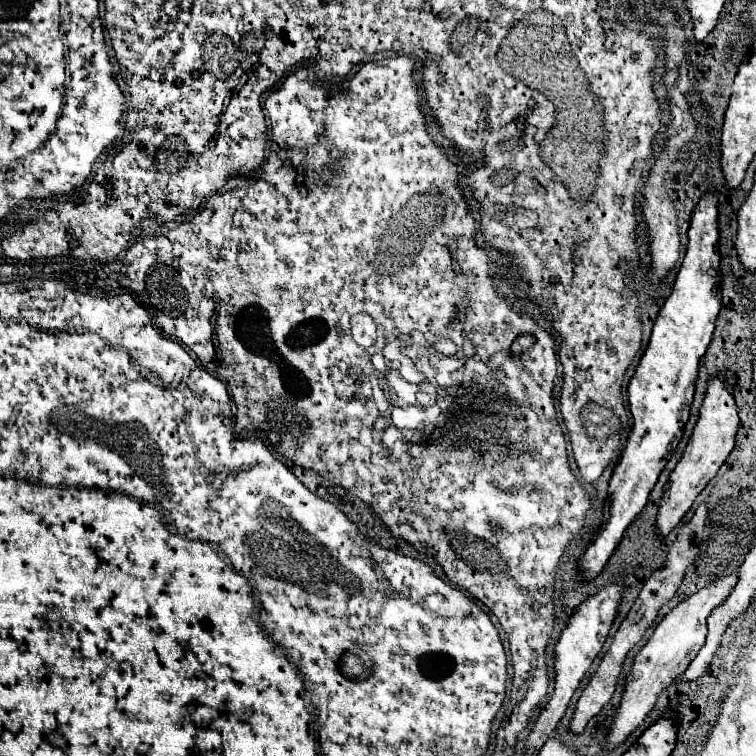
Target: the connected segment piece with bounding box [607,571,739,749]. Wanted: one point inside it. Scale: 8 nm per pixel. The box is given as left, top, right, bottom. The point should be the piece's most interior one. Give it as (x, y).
(676, 640)

